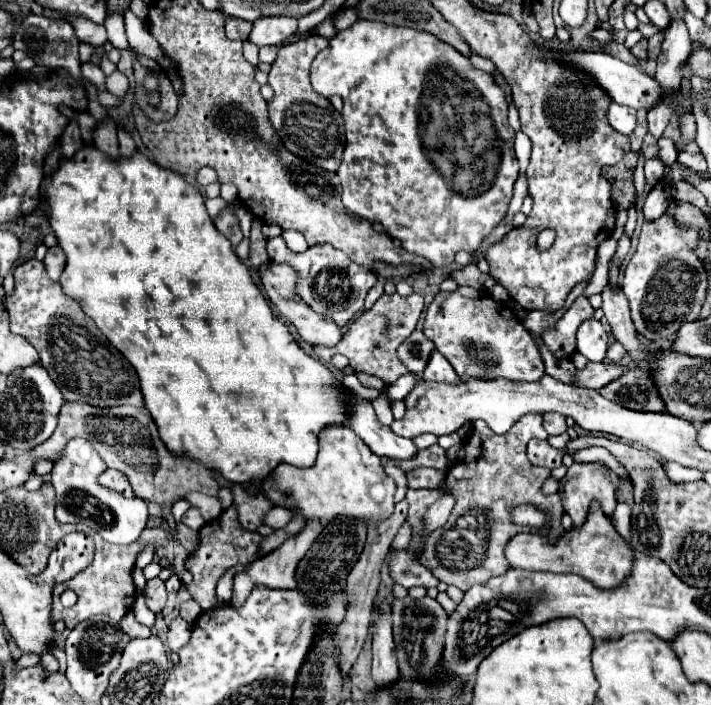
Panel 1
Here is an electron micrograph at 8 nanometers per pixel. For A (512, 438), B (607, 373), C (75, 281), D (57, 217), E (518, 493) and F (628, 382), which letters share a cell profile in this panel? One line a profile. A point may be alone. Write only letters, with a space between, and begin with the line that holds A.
A E
B
C D
F

